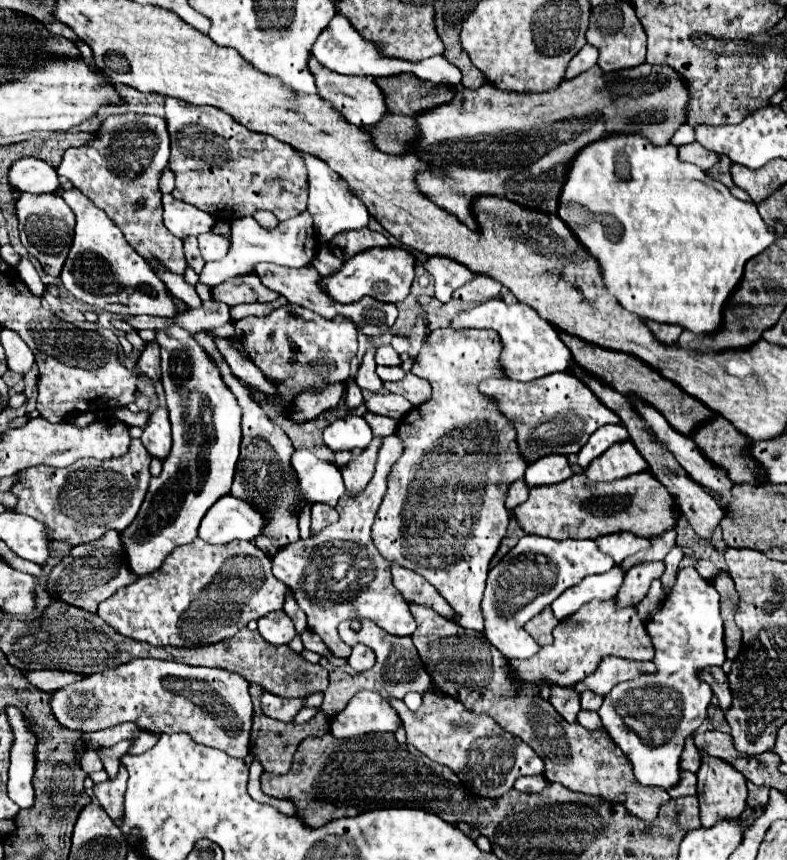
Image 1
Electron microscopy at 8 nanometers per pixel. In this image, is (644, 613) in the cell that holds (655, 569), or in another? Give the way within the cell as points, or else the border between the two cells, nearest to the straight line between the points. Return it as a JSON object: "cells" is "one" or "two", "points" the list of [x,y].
{"cells":"two","points":[[636,606],[642,601],[642,598],[645,598],[647,596],[647,593],[650,591],[652,582],[660,580]]}

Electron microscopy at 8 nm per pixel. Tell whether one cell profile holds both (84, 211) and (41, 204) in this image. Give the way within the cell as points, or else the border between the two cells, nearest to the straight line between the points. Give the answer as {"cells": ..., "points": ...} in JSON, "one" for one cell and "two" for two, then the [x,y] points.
{"cells":"two","points":[[60,276],[74,239],[74,228],[76,227],[75,214],[73,213],[73,210],[69,207],[69,205],[65,203],[65,200],[61,197]]}

